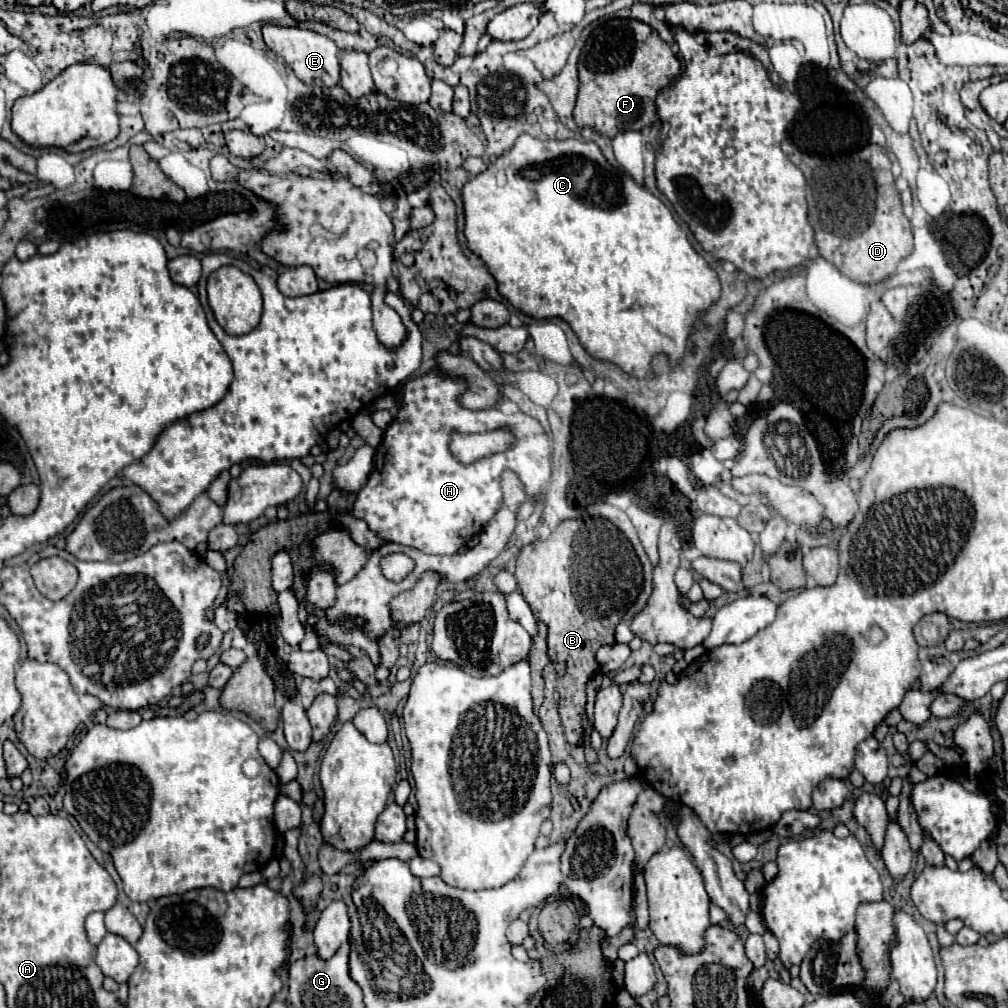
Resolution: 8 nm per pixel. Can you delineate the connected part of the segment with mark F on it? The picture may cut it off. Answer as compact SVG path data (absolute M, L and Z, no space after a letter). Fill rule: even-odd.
M604 19L586 39L578 61L578 101L574 109L574 119L578 127L592 127L600 135L614 137L626 129L640 131L656 121L656 97L658 93L680 73L680 61L672 53L670 45L660 39L658 31L636 19Z

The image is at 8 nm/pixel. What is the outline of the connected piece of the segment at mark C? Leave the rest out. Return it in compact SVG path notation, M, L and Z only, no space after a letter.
M520 135L518 141L510 151L496 157L486 171L470 177L462 187L462 203L464 203L464 235L468 249L478 255L484 265L488 267L490 275L498 283L498 291L502 297L510 301L516 309L520 309L526 315L532 315L536 319L550 319L560 317L564 319L584 345L584 349L592 357L600 357L606 361L616 363L626 373L642 379L650 377L650 359L654 353L664 351L670 355L672 363L678 363L684 355L686 339L692 333L692 323L698 317L700 309L708 309L718 297L720 297L720 281L716 273L710 269L710 265L692 249L686 233L680 229L680 225L674 221L670 209L654 197L644 187L636 185L634 179L624 169L614 169L598 149L594 141L582 143L578 139L536 139L532 135Z

